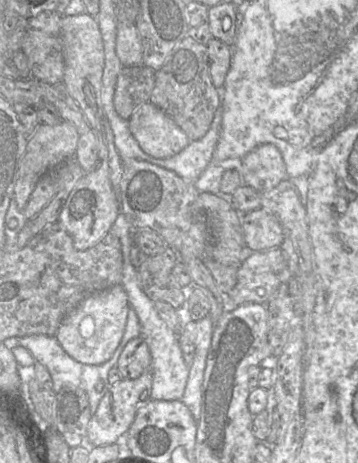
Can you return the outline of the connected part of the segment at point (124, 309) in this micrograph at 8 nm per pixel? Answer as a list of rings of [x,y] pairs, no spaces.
[[[121,284],[84,298],[61,322],[54,337],[73,359],[88,365],[108,361],[119,346],[131,306]]]

